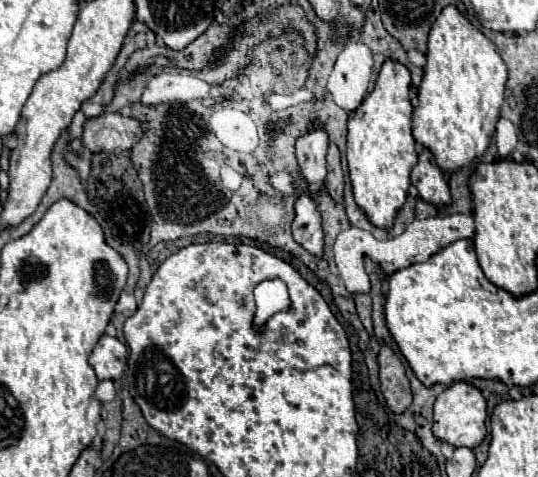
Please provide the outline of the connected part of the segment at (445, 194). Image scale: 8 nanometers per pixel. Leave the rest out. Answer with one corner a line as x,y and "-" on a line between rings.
422,148
418,164
412,168
412,184
416,186
420,198
434,206
450,206
450,188
444,180
444,174
434,164
430,150

